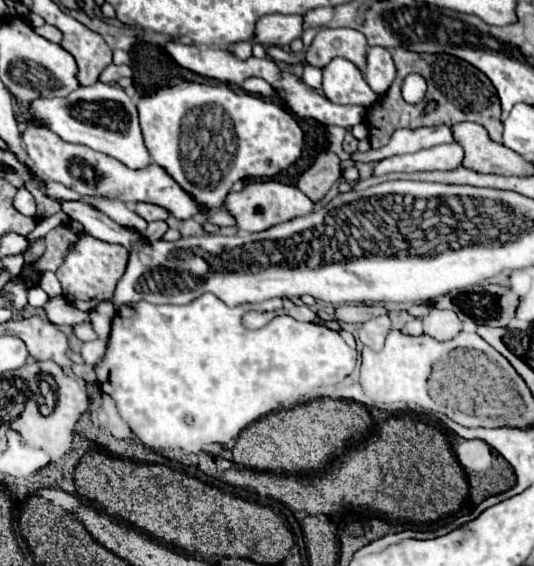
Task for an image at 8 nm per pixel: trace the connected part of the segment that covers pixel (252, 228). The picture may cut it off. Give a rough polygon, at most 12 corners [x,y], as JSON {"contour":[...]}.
{"contour":[[250,182],[224,204],[246,232],[312,212],[294,186]]}

